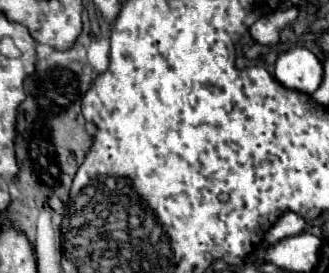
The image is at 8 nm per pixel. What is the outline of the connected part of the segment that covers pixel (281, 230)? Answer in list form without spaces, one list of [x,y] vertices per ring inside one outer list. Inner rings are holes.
[[[287,212],[283,214],[277,224],[265,234],[263,242],[259,248],[267,248],[267,246],[273,246],[277,244],[279,240],[287,238],[287,236],[293,236],[293,234],[301,234],[303,232],[303,226],[305,226],[305,220],[299,216],[299,214],[293,214],[293,212]]]

